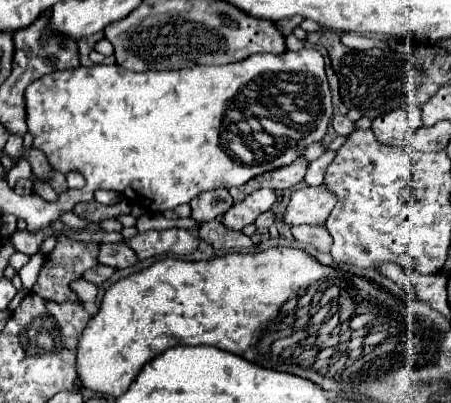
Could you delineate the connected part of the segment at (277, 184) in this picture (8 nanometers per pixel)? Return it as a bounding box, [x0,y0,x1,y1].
[229,157,307,203]

